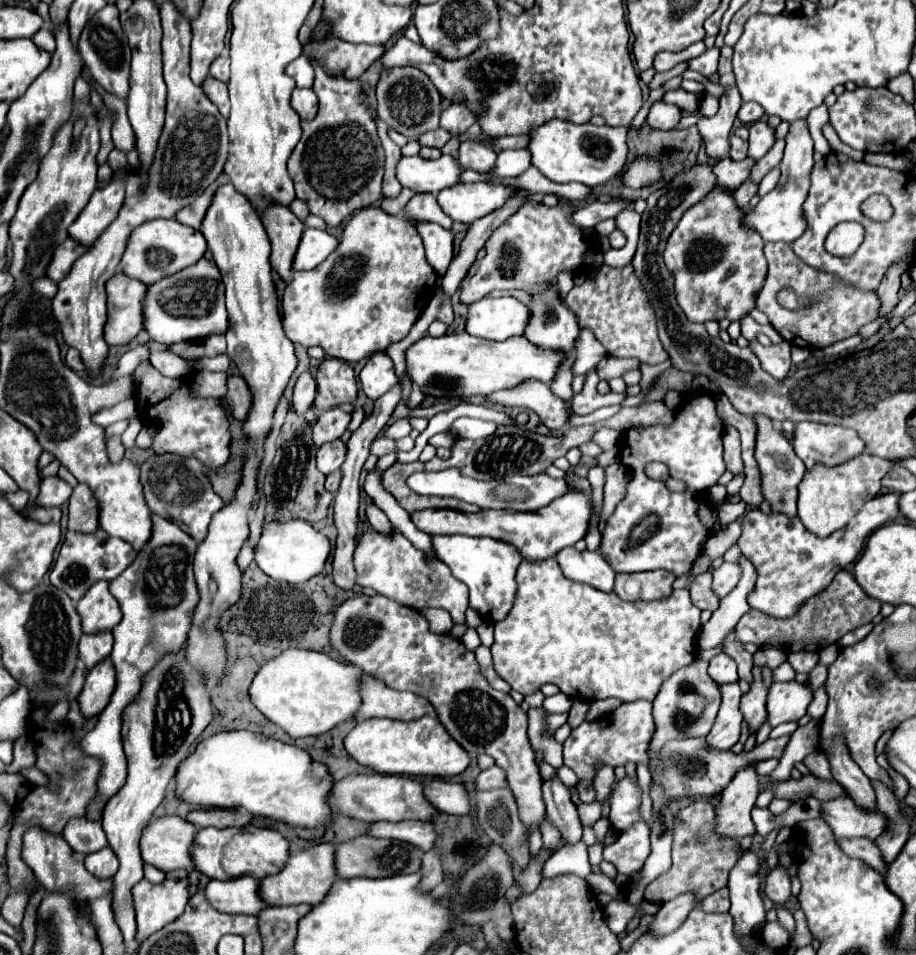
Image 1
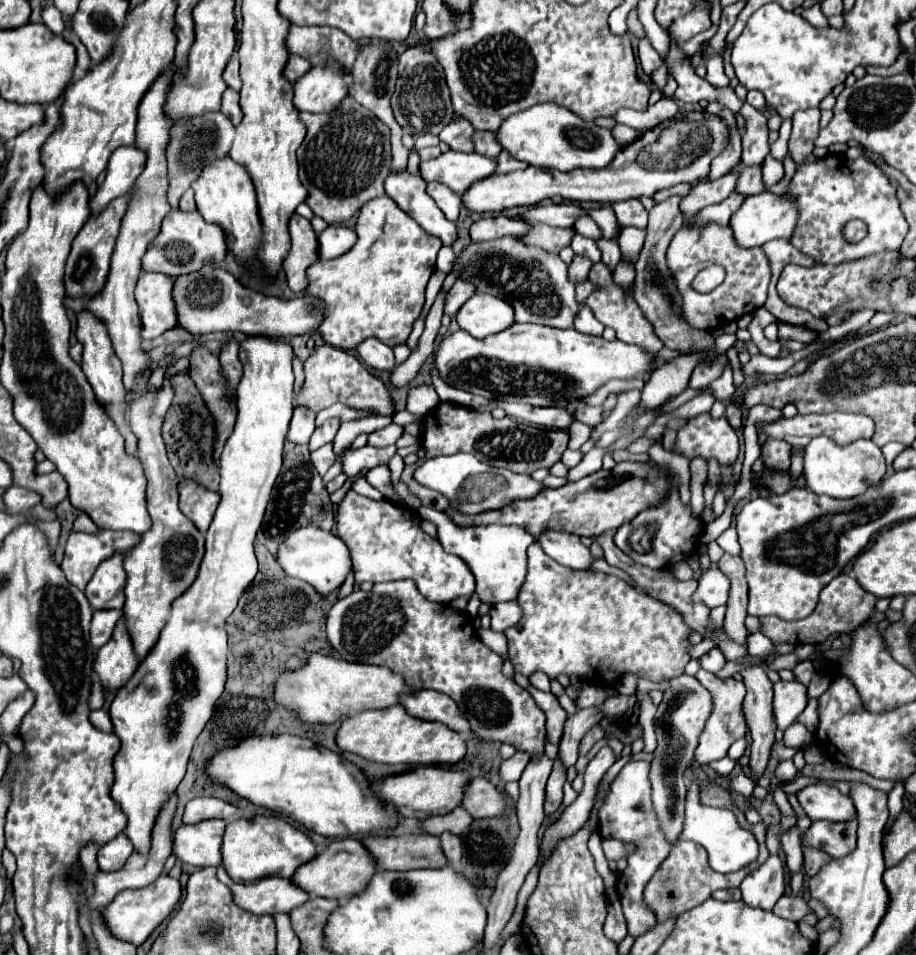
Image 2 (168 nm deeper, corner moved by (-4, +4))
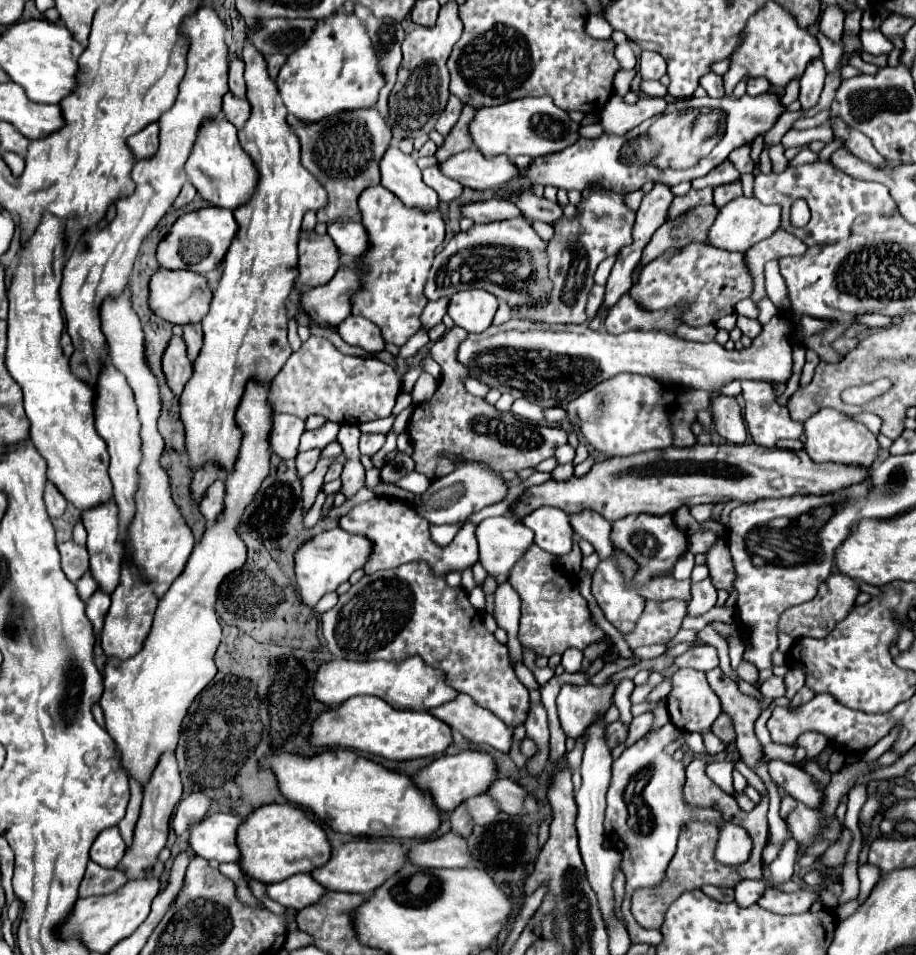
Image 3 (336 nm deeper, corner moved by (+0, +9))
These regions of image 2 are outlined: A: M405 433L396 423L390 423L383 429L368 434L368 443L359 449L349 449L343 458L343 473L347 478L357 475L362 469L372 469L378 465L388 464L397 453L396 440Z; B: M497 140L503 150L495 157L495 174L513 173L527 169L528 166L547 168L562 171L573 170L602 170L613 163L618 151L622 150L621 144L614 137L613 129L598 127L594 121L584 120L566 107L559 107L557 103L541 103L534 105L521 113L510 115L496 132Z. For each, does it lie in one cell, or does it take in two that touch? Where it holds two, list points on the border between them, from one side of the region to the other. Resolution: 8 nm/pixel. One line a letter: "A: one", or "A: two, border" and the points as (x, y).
A: two, border (367, 444), (376, 446), (394, 444)
B: two, border (503, 150), (505, 149), (512, 156), (523, 160), (528, 165)

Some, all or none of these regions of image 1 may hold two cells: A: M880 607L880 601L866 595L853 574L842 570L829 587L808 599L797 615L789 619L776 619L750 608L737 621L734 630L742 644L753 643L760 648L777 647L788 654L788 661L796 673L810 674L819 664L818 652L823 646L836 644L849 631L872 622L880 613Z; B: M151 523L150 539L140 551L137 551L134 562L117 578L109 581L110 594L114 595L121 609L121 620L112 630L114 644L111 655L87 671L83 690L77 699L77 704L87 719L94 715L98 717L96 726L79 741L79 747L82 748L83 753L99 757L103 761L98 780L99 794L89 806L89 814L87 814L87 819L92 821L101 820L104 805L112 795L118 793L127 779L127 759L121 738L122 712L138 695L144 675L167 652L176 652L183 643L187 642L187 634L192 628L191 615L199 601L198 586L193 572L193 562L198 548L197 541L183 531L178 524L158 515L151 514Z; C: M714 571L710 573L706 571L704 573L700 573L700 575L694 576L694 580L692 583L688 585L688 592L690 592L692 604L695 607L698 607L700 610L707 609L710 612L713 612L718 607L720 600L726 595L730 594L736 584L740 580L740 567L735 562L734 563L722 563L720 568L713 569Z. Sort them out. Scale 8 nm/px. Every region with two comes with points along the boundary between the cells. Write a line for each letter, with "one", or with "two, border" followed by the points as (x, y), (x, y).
A: two, border (817, 652), (799, 650), (788, 654)
B: two, border (110, 656), (116, 675), (115, 687), (107, 704), (98, 715)
C: two, border (711, 573), (710, 587), (719, 600)

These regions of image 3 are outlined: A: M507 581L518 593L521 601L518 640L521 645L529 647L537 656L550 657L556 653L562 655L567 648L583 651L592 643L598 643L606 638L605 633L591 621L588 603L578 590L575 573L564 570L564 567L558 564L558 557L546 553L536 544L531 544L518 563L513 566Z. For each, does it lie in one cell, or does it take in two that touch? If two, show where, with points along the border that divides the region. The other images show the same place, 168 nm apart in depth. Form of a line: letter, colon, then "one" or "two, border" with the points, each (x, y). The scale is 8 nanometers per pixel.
A: one

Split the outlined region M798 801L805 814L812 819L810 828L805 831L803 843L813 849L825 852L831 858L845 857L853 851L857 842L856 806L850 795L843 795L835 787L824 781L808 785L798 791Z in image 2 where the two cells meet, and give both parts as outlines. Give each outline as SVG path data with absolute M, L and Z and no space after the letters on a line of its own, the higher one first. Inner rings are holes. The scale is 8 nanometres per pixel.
M824 781L804 787L797 796L805 814L814 821L841 823L857 820L856 806L850 795L843 795Z
M812 820L810 828L805 831L803 843L825 852L831 858L845 857L856 847L856 829L857 820L841 823Z

